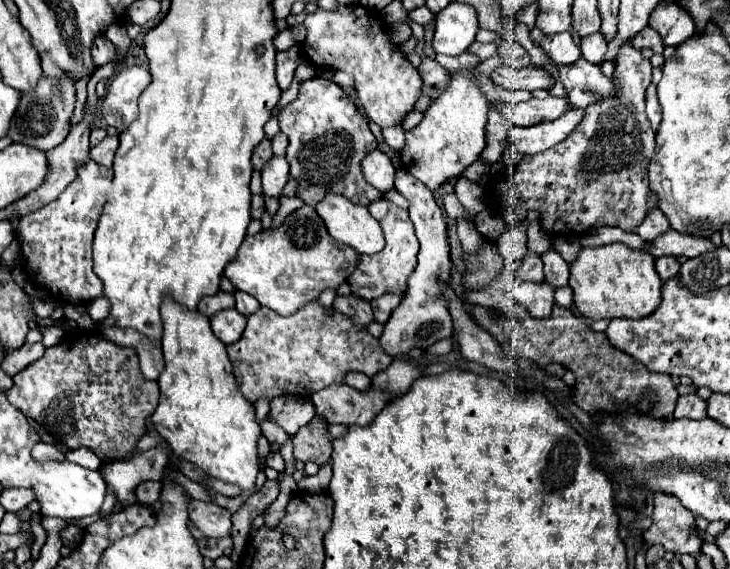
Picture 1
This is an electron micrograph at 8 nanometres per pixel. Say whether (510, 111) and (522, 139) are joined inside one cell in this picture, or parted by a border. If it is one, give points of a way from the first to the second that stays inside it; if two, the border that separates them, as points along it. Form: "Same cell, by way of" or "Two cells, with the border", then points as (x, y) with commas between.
Two cells, with the border (512, 127), (529, 127), (545, 123), (546, 121), (553, 121), (559, 118), (559, 116), (564, 115), (569, 109)

